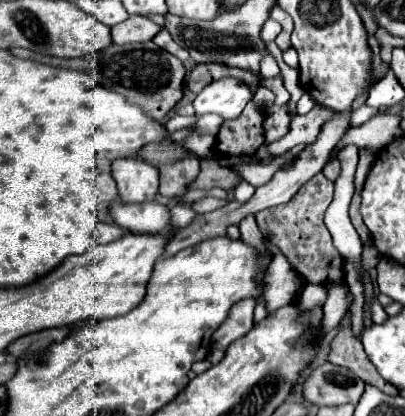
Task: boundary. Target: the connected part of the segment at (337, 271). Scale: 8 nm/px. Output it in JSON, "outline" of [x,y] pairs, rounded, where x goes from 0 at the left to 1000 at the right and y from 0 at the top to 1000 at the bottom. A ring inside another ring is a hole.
{"outline":[[[785,416],[760,440],[751,440],[751,450],[741,450],[741,459],[711,488],[632,512],[637,550],[667,579],[667,589],[681,589],[701,608],[701,618],[756,671],[756,680],[795,685],[805,700],[830,685],[859,690],[849,661],[849,618],[820,589],[820,570],[795,531],[800,507],[820,483],[820,459],[825,440],[810,435],[800,416]]]}

